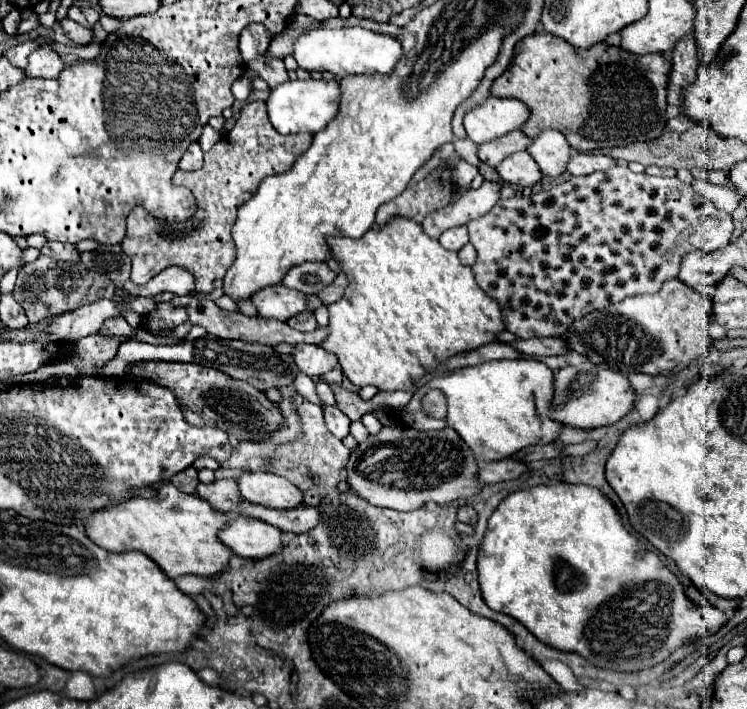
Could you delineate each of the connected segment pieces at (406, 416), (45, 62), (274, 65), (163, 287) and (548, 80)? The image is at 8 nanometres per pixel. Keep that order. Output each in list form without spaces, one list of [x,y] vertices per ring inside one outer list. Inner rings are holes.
[[[520,358],[520,360],[492,360],[480,366],[468,366],[458,372],[452,372],[442,378],[432,378],[426,388],[438,388],[444,392],[448,400],[448,414],[444,420],[436,420],[432,416],[426,416],[422,410],[422,396],[426,392],[414,392],[410,404],[400,410],[400,420],[406,426],[412,426],[416,430],[442,430],[442,428],[454,428],[462,440],[472,448],[478,462],[494,462],[504,460],[516,452],[520,452],[526,446],[532,444],[550,444],[554,442],[560,432],[564,430],[564,424],[558,424],[556,420],[550,420],[550,398],[554,396],[554,372],[534,358]]]
[[[40,46],[30,54],[28,68],[24,72],[26,76],[32,76],[32,78],[58,78],[58,74],[64,68],[66,64],[60,62],[60,56],[52,48]]]
[[[260,56],[258,60],[254,62],[248,62],[248,68],[254,70],[260,78],[264,78],[268,82],[268,86],[274,90],[278,84],[286,82],[288,80],[288,72],[284,68],[284,62],[282,60],[270,60],[266,56]]]
[[[170,266],[166,270],[162,270],[162,274],[154,276],[150,282],[136,286],[130,280],[124,284],[124,290],[136,296],[156,296],[162,292],[172,292],[176,296],[186,296],[190,292],[194,292],[194,274],[186,268],[178,268],[178,266]]]
[[[542,32],[524,36],[516,48],[510,68],[504,70],[492,84],[492,94],[500,98],[522,100],[532,116],[522,126],[528,138],[536,138],[544,130],[560,130],[568,144],[580,152],[590,152],[598,148],[626,146],[634,142],[656,140],[666,128],[666,86],[670,76],[670,60],[664,54],[632,54],[610,44],[596,44],[588,50],[574,48],[566,40]]]

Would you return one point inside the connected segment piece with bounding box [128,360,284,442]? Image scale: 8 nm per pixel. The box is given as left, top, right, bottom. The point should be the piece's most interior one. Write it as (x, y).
(211, 398)

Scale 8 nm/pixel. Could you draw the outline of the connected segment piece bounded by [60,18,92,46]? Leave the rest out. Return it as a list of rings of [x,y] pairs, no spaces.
[[[64,18],[60,24],[64,26],[64,34],[66,34],[72,42],[76,42],[76,44],[80,44],[80,46],[86,46],[86,44],[92,42],[92,30],[80,26],[78,22],[74,22],[74,20],[70,20],[70,18]]]

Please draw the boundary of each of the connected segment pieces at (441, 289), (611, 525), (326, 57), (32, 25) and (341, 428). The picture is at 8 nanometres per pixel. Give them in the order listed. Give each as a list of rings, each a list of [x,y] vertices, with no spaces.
[[[394,218],[380,230],[372,228],[360,240],[330,238],[328,246],[332,256],[340,260],[350,284],[344,298],[332,304],[330,334],[322,348],[338,356],[344,376],[358,388],[376,386],[380,392],[410,390],[446,358],[496,342],[496,336],[506,330],[498,302],[478,288],[472,268],[462,266],[456,252],[442,248],[438,240],[426,236],[414,220]]]
[[[560,482],[554,486],[536,486],[536,488],[514,492],[508,498],[504,498],[488,520],[488,528],[486,528],[486,534],[484,534],[480,552],[478,552],[478,580],[480,580],[480,590],[482,590],[486,604],[492,610],[498,610],[498,612],[508,614],[508,616],[516,618],[518,622],[522,622],[542,644],[552,646],[562,652],[576,652],[576,654],[584,656],[586,660],[590,660],[594,666],[610,668],[616,672],[638,672],[638,670],[652,668],[652,666],[664,662],[676,648],[716,634],[720,630],[720,626],[724,626],[728,620],[726,614],[720,612],[718,608],[714,608],[712,604],[708,604],[708,606],[694,604],[684,594],[680,580],[660,562],[660,558],[654,552],[646,550],[646,546],[624,528],[622,518],[620,518],[618,510],[612,506],[612,502],[602,492],[598,492],[590,486],[580,486],[580,484],[574,486],[574,484]]]
[[[360,26],[354,28],[318,28],[300,36],[294,44],[294,58],[300,68],[314,72],[330,72],[336,80],[350,74],[388,74],[402,58],[402,44],[396,36],[378,34]]]
[[[32,10],[32,14],[20,22],[18,32],[20,32],[20,34],[24,34],[24,32],[32,32],[32,30],[36,30],[38,26],[40,26],[40,22],[38,22],[38,14]]]
[[[324,406],[324,420],[326,420],[328,430],[330,430],[336,438],[342,440],[344,436],[348,436],[350,420],[348,420],[348,416],[346,416],[338,406]]]

